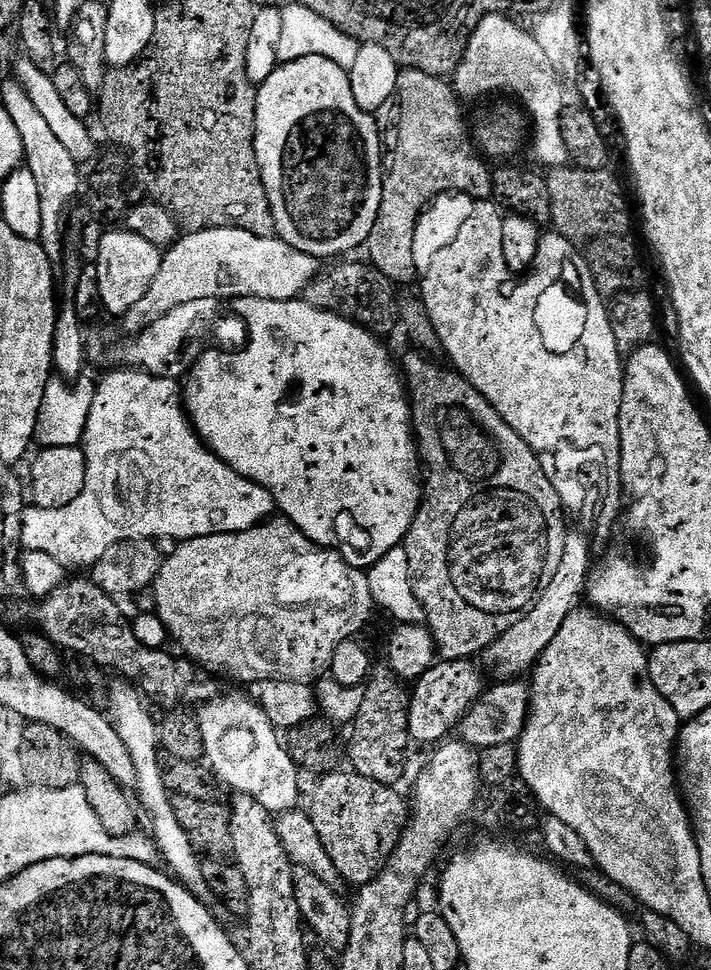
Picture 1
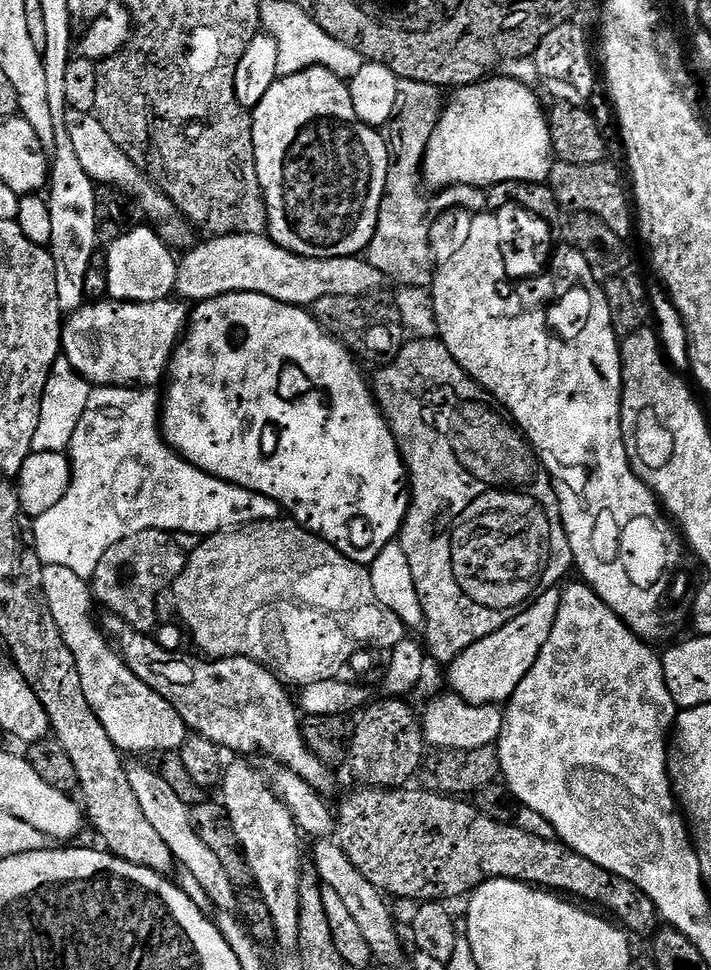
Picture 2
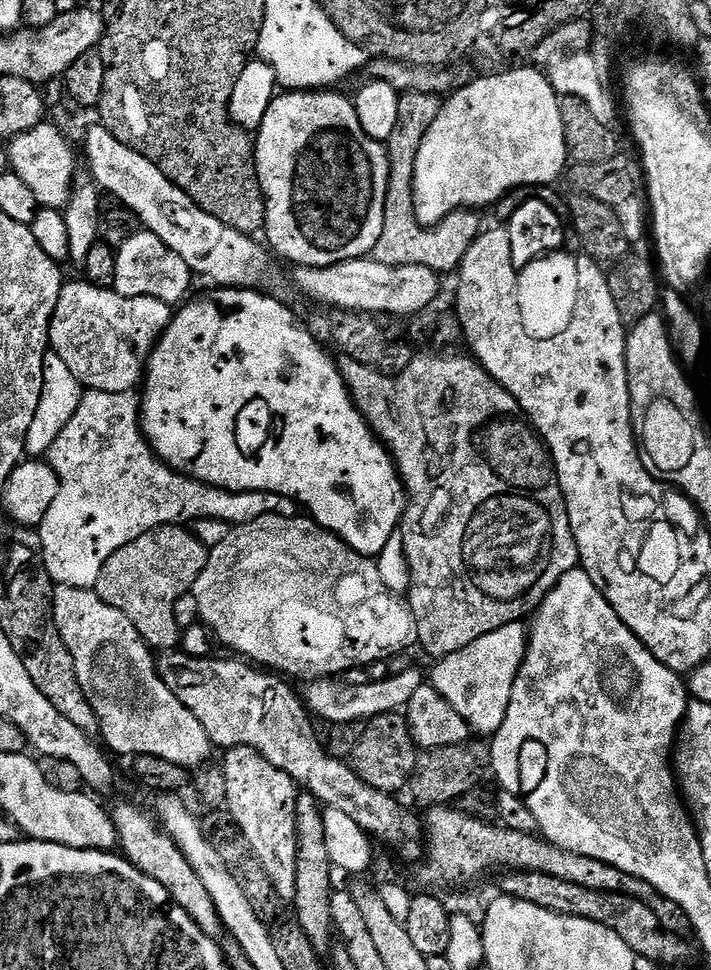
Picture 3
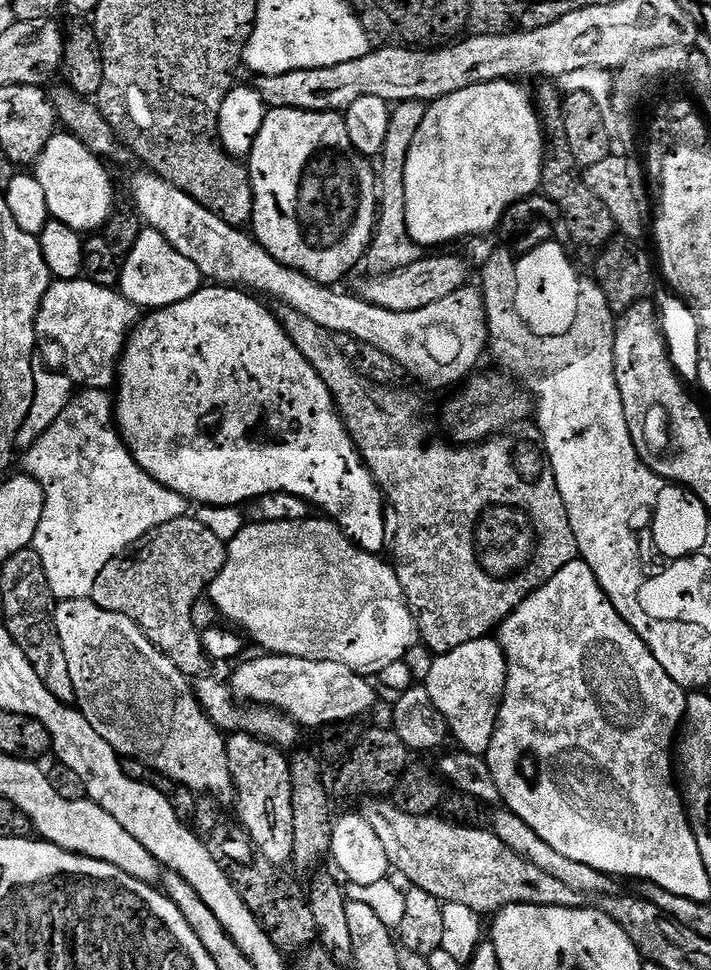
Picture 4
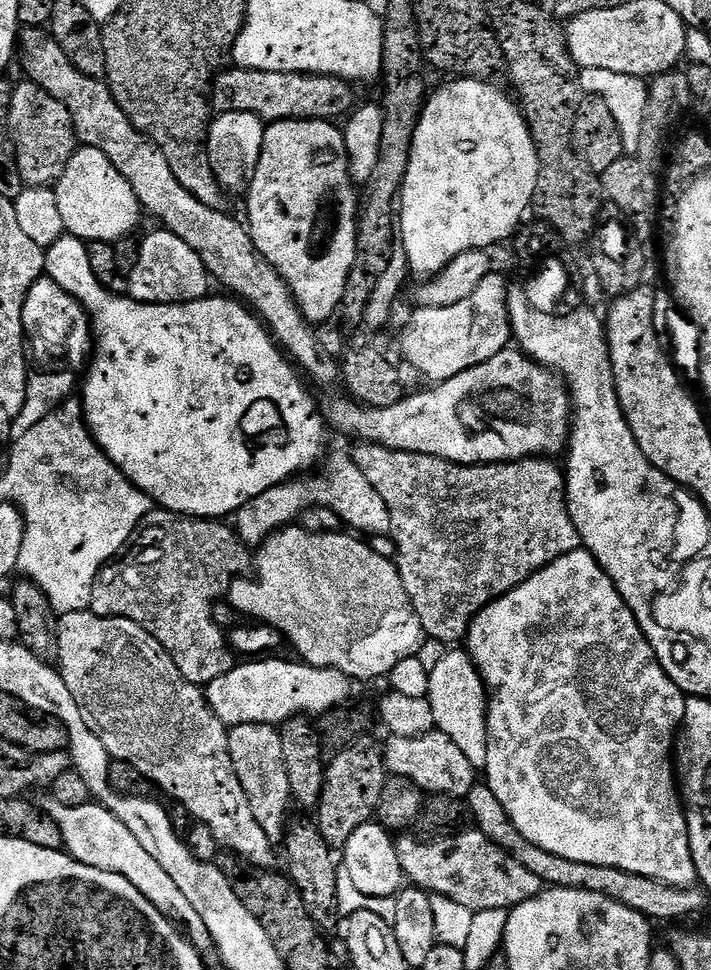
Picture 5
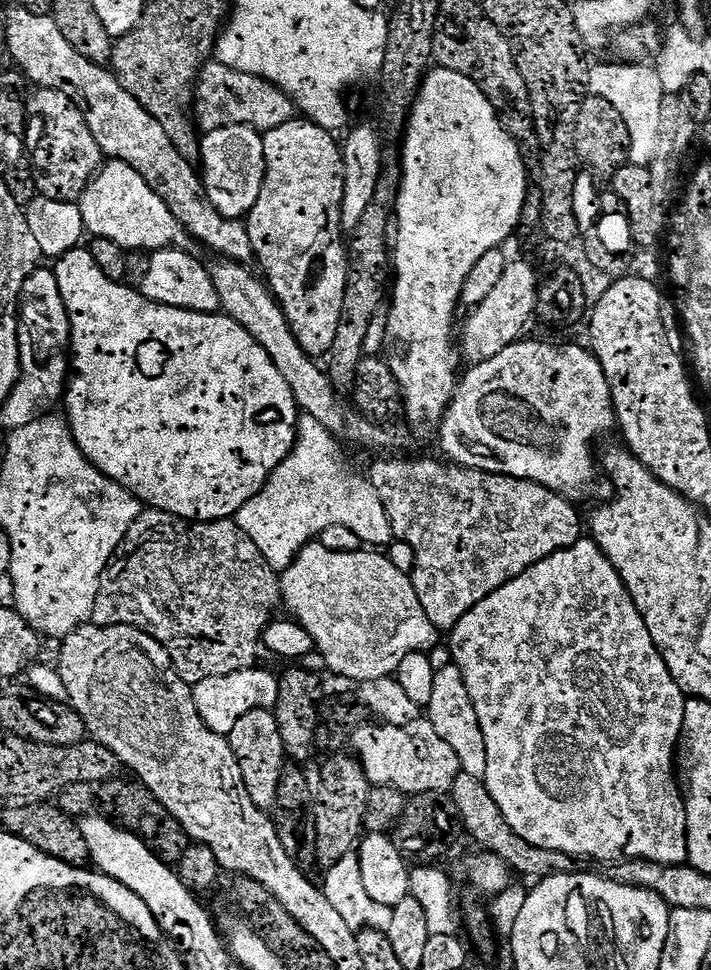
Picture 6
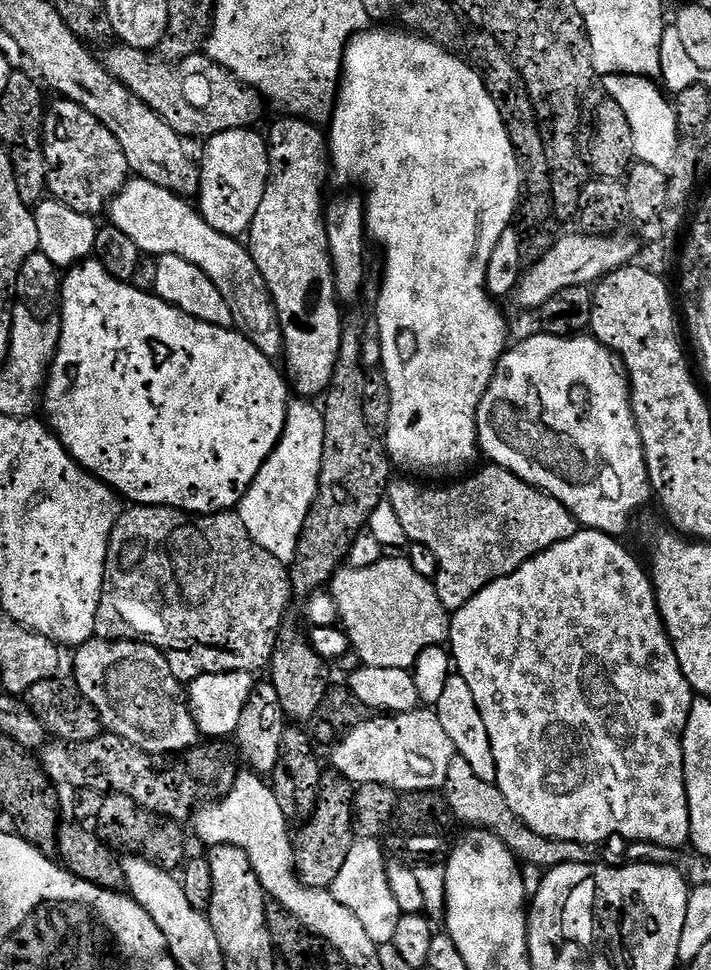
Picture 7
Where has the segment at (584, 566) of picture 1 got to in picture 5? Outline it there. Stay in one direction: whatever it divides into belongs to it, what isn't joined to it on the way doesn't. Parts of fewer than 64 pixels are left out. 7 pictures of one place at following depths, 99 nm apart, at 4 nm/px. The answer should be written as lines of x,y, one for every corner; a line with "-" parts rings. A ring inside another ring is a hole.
448,650
444,657
432,664
429,671
429,692
426,697
434,710
434,722
439,731
448,735
449,741
470,758
477,770
483,769
488,749
488,693
484,687
484,679
476,668
475,661
464,650

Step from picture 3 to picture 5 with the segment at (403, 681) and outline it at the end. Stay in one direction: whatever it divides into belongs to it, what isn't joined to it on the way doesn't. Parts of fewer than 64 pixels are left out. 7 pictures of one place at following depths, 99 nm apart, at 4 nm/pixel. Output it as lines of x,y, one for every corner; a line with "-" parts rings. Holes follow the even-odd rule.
256,658
251,662
252,664
244,664
244,662
237,663
235,668
230,669
227,674
222,678
218,678
214,682
210,682
206,685
206,695
208,698
208,704
212,708
212,713
218,717
220,721
226,726
235,726
238,724
275,724
277,726
292,720
296,716
304,716
307,714
309,717
316,718
321,714
331,710
331,708
338,708
349,703
348,695
352,692
354,687
354,681
351,676
347,676
345,672
340,672
337,668
315,668
313,664
305,664
303,662
297,662
295,659
292,660
272,660
276,658

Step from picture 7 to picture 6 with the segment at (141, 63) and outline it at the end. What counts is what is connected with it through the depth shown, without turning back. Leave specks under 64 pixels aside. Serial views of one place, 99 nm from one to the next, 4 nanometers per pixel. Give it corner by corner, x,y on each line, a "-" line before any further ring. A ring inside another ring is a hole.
209,62
194,81
194,123
201,133
222,130
226,126
250,126
263,134
297,119
298,109
274,82
234,70
219,62

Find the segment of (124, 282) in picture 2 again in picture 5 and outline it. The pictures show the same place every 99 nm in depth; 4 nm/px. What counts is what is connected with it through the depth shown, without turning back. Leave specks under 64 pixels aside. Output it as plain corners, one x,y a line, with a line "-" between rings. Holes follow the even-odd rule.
167,230
152,232
140,240
140,253
134,270
127,273
127,295
144,304
185,304
209,295
210,277
202,258
182,238

